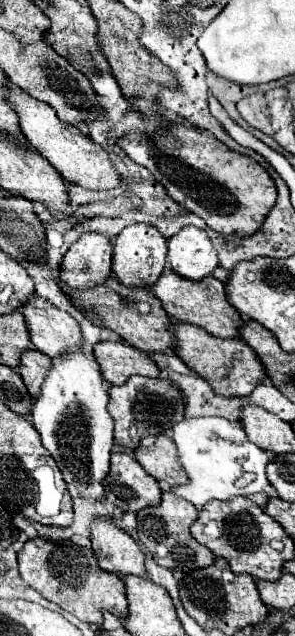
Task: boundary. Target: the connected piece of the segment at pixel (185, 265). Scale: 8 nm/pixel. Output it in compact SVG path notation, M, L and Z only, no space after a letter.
M183 227L169 239L169 265L175 273L187 279L203 279L219 265L217 251L207 233L199 227Z

